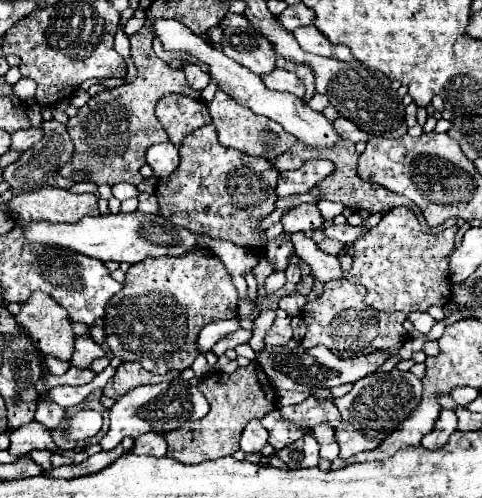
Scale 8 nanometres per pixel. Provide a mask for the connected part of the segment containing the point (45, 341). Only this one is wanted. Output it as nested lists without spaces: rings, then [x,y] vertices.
[[[32,292],[22,304],[16,322],[28,330],[30,340],[44,354],[52,354],[60,360],[70,360],[74,354],[76,334],[70,324],[68,312],[44,292]]]

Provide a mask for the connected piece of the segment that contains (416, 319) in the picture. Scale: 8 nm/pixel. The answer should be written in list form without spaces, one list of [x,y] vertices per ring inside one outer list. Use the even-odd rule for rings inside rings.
[[[418,311],[410,313],[407,318],[422,334],[427,334],[437,322],[429,314]]]

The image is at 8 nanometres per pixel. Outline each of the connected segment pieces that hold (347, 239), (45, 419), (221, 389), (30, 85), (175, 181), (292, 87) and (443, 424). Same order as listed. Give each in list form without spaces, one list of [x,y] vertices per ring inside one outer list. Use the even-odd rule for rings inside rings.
[[[344,224],[344,226],[328,226],[328,228],[322,228],[322,232],[324,232],[328,238],[336,238],[336,240],[340,240],[340,242],[344,242],[344,244],[352,244],[352,242],[364,232],[364,228]]]
[[[44,390],[38,398],[38,410],[36,410],[34,420],[44,424],[48,430],[54,430],[66,420],[66,410],[62,406],[58,406],[56,402],[52,402],[48,398],[48,390]]]
[[[252,360],[246,368],[238,368],[234,374],[214,372],[202,378],[198,388],[206,396],[210,412],[202,420],[194,420],[186,428],[178,428],[176,432],[168,432],[168,436],[164,436],[168,440],[168,456],[184,464],[232,456],[236,450],[240,450],[238,440],[244,426],[252,418],[262,418],[274,408],[274,388],[256,360]]]
[[[20,78],[14,84],[14,94],[20,100],[24,100],[24,102],[32,102],[34,96],[36,96],[36,82],[34,80],[28,80],[28,78]]]
[[[208,124],[182,142],[180,166],[158,182],[160,216],[190,232],[202,232],[262,252],[266,236],[258,232],[258,222],[274,210],[274,202],[278,200],[274,192],[276,180],[278,170],[270,160],[224,148],[218,142],[216,128]]]
[[[274,70],[272,74],[262,76],[266,88],[270,90],[280,90],[280,92],[292,92],[298,98],[304,96],[304,84],[300,82],[300,78],[294,72],[286,72],[286,70]]]
[[[442,410],[440,418],[434,424],[434,430],[422,438],[422,446],[428,450],[436,450],[444,446],[454,430],[456,430],[456,414],[452,410]]]

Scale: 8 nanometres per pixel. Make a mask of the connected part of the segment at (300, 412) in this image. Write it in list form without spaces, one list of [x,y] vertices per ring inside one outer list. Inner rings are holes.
[[[328,388],[314,390],[304,402],[296,406],[284,406],[280,408],[282,418],[302,426],[302,428],[312,428],[320,422],[328,422],[332,428],[340,424],[340,412],[334,404],[334,396]]]

